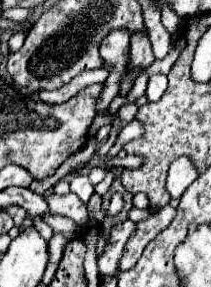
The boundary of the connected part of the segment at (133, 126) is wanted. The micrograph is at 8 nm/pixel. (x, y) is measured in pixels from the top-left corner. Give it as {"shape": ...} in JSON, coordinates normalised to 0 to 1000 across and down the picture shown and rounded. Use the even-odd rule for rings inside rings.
{"shape":[[[630,415],[607,429],[564,463],[550,481],[545,498],[521,516],[512,540],[521,547],[550,544],[569,523],[583,519],[583,509],[635,484],[664,481],[682,460],[682,436],[673,425]]]}

